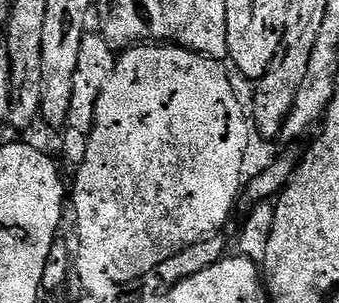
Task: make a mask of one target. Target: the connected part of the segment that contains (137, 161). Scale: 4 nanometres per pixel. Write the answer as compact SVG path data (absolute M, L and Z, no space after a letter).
M135 45L124 50L118 58L123 63L119 79L121 86L115 108L110 113L109 125L105 125L105 129L98 131L94 137L88 138L85 144L87 156L84 163L77 167L79 176L75 179L75 187L73 183L73 207L75 203L81 243L74 248L73 257L87 257L89 261L97 259L99 267L107 271L108 276L116 280L127 280L143 275L144 271L154 276L162 263L222 232L219 230L230 221L231 214L235 211L235 202L243 191L247 166L259 147L259 131L255 128L255 107L251 104L251 87L247 84L246 77L237 68L223 63L227 61L222 58L201 55L197 51L190 51L188 47L174 45Z

